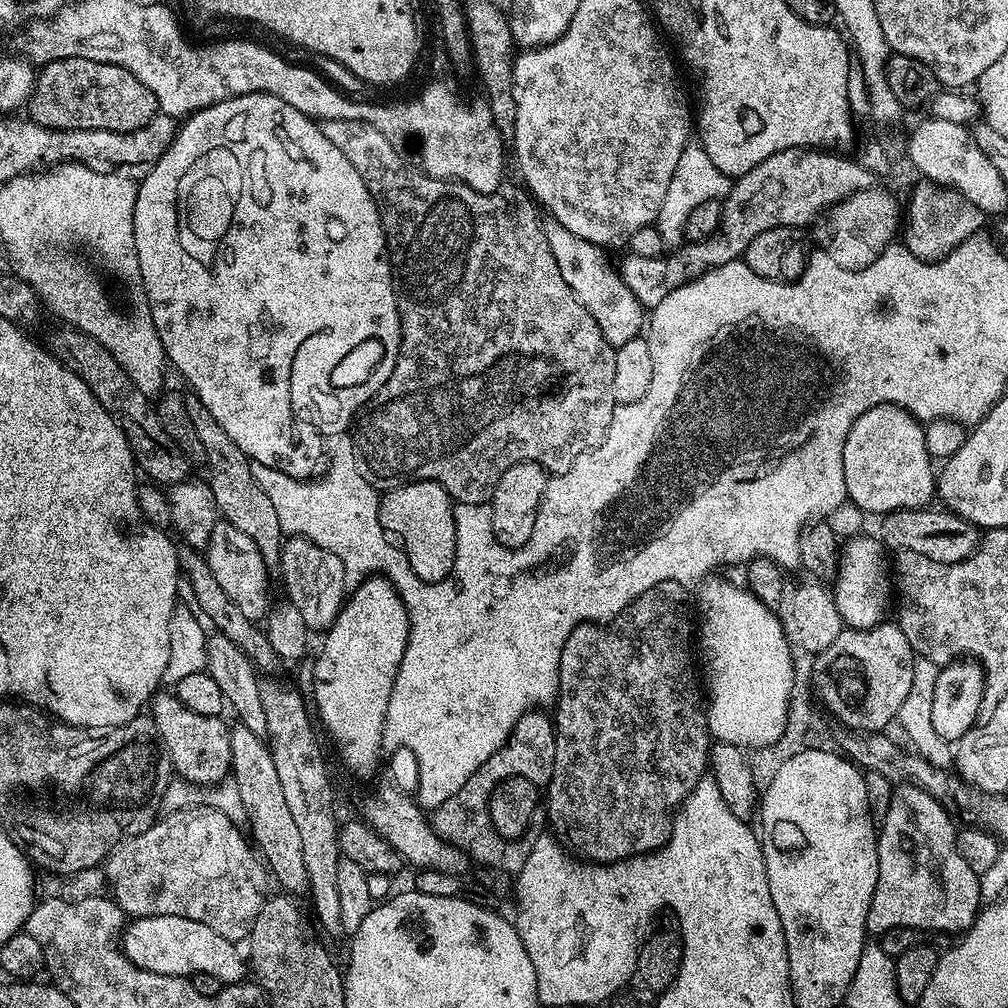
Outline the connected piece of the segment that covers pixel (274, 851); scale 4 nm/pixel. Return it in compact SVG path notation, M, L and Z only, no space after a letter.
M237 723L231 729L230 765L231 779L236 779L236 792L240 795L240 804L248 815L248 824L252 827L251 839L258 849L273 881L281 884L288 894L307 893L308 874L306 858L302 854L302 838L298 834L298 825L290 814L290 806L286 802L286 794L282 790L282 782L278 778L278 770L274 766L272 750L261 737L255 736L244 724Z

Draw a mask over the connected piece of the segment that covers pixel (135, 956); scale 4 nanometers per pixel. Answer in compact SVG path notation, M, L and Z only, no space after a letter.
M154 915L133 919L122 934L124 953L138 967L167 976L211 974L222 984L243 983L250 972L247 957L233 940L222 937L213 927L182 915Z

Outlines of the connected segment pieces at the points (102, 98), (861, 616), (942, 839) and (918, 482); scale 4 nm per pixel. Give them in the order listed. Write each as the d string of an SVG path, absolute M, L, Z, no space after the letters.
M90 58L50 60L39 69L32 94L26 105L27 115L44 128L70 130L114 130L133 132L158 114L156 96L130 70L117 64L94 62Z
M856 534L844 546L841 547L840 557L837 563L837 571L834 577L836 586L832 588L835 604L845 625L854 629L873 628L885 619L888 604L891 605L894 594L892 583L892 570L890 560L884 542L877 537L868 538Z
M900 782L893 787L892 797L890 798L890 810L886 810L886 818L878 825L878 835L876 845L878 846L878 886L874 886L874 898L870 902L870 910L866 918L866 926L869 933L888 932L891 928L925 928L928 932L956 932L963 934L968 927L976 921L976 914L982 907L980 900L980 880L981 877L962 859L962 854L958 854L956 849L957 825L953 817L944 807L939 804L932 795L926 790L919 788L912 782Z
M883 403L867 408L850 426L850 434L842 450L844 490L847 497L865 514L883 514L898 508L927 508L934 500L934 460L928 455L925 425L908 409Z

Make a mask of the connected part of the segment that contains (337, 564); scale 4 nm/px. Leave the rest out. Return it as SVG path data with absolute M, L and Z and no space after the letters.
M293 536L283 541L278 561L280 576L284 579L286 599L302 613L302 622L306 622L309 630L327 630L338 618L340 609L344 607L344 567L342 558L314 542L301 536Z

